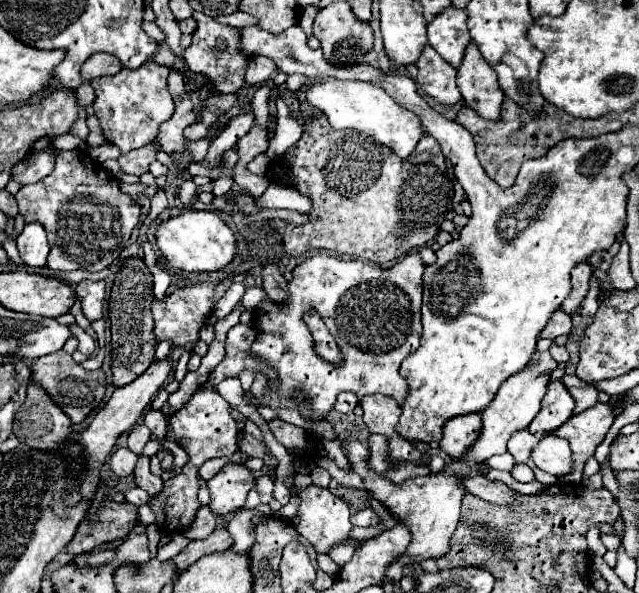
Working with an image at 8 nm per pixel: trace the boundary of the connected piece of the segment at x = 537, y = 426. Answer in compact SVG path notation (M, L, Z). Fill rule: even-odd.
M561 379L549 381L547 393L541 403L541 411L527 429L531 433L547 433L555 427L561 427L573 415L573 409L575 409L575 399L571 397L563 381Z

